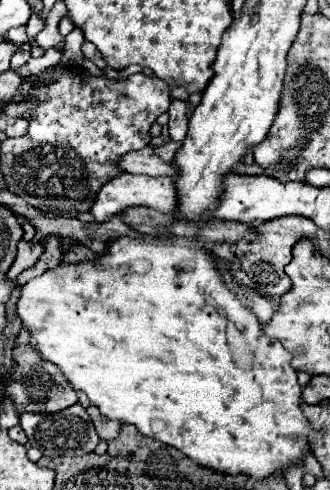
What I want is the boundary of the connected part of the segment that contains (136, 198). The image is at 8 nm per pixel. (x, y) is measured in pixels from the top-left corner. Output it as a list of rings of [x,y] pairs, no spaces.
[[[122,172],[112,182],[106,182],[106,186],[100,190],[100,194],[92,206],[92,214],[94,214],[96,222],[106,222],[108,218],[122,214],[130,206],[148,206],[158,212],[174,212],[178,208],[176,180],[168,178],[168,176],[152,178],[152,176],[136,176],[136,174]]]

